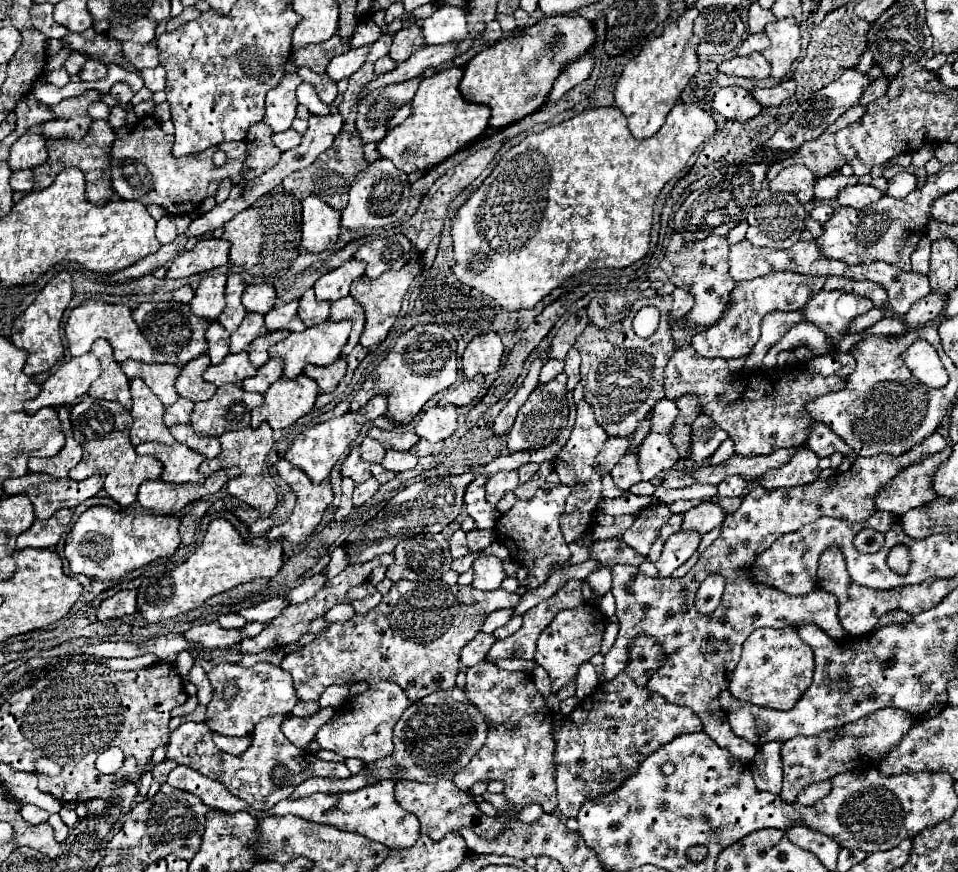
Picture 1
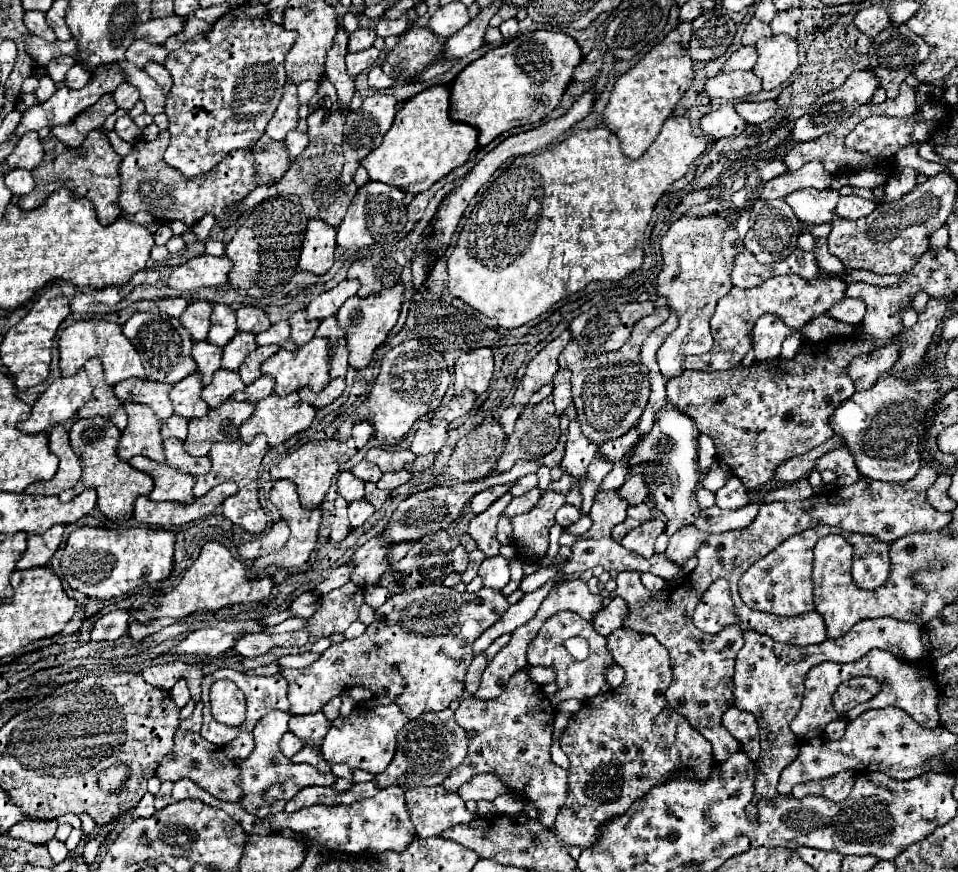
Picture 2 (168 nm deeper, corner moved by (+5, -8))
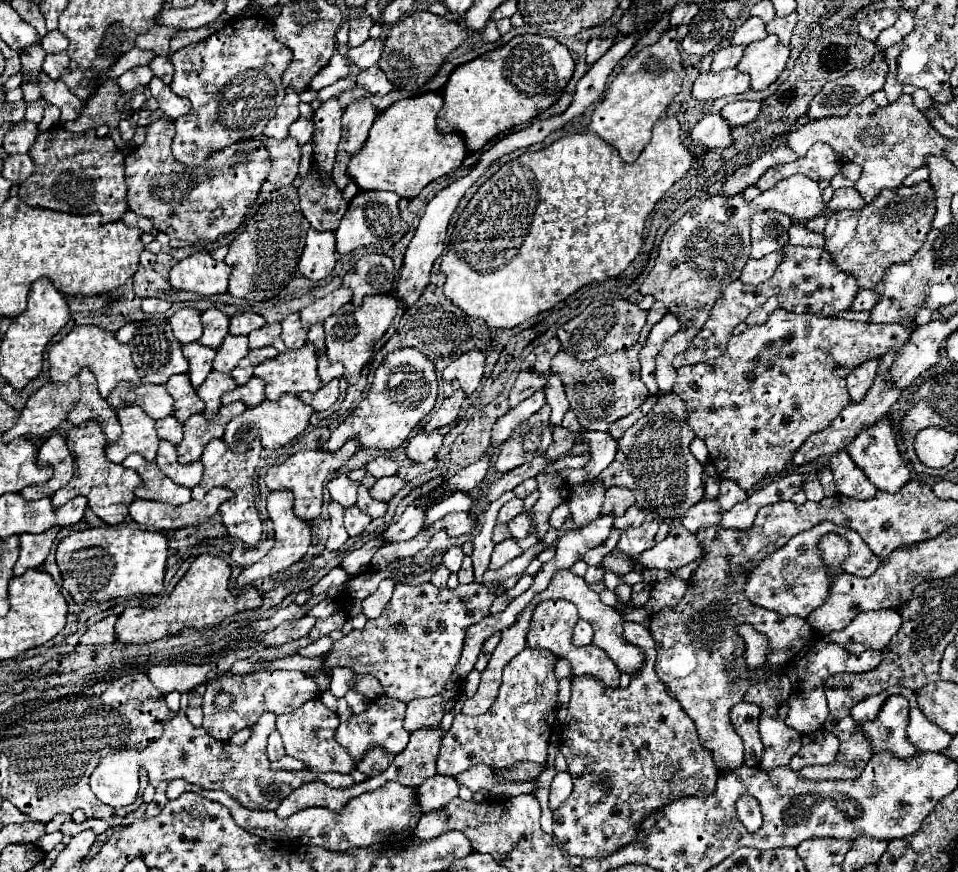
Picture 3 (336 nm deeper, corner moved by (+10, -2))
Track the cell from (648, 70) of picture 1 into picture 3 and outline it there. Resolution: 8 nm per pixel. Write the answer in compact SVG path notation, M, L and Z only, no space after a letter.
M670 27L654 45L638 51L614 77L604 99L596 105L588 129L616 147L626 163L636 161L650 141L652 125L662 117L670 101L678 95L684 77L686 71L680 59L676 29Z

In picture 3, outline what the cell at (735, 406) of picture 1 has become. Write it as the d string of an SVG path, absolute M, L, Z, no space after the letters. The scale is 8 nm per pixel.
M776 309L768 315L768 321L762 325L752 325L746 327L742 333L734 335L728 341L728 349L724 355L712 359L712 361L704 361L704 363L696 363L696 365L688 365L688 367L680 367L678 369L678 379L674 383L674 393L680 395L680 399L684 401L686 409L688 409L688 425L692 427L692 431L696 433L696 437L700 437L702 441L706 441L708 451L710 451L710 461L714 463L714 467L718 469L718 473L722 477L728 479L736 479L738 485L748 491L752 489L754 483L758 483L760 479L768 477L768 475L776 475L782 473L786 469L786 465L790 463L790 459L794 457L796 449L816 431L826 429L838 415L840 411L850 403L848 397L848 389L846 389L846 375L860 363L872 359L872 357L882 357L888 349L900 349L908 339L912 329L900 327L900 325L870 325L870 323L856 323L856 321L846 321L846 319L838 319L838 317L820 317L820 315L804 315L804 313L788 313L784 309Z

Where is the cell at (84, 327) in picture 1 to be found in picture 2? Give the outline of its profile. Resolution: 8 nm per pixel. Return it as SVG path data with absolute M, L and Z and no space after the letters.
M89 319L89 321L77 321L71 327L63 329L61 339L59 339L59 367L61 367L61 375L63 377L71 377L75 375L87 359L91 357L99 357L103 363L103 371L105 371L105 383L109 387L137 377L137 379L145 379L145 371L141 365L141 359L135 351L135 347L129 343L129 339L123 337L121 325L115 323L107 323L107 321L99 321L99 319Z

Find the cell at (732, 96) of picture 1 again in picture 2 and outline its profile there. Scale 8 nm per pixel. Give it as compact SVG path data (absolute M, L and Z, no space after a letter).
M731 103L721 105L719 109L707 113L700 121L701 129L712 135L715 140L739 135L745 131L745 125L747 123L737 115L737 111Z

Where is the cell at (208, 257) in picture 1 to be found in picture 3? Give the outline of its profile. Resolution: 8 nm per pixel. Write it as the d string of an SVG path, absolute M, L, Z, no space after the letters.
M200 251L170 269L170 285L176 291L194 291L200 295L224 293L230 271L232 267L224 261L216 261L208 251Z

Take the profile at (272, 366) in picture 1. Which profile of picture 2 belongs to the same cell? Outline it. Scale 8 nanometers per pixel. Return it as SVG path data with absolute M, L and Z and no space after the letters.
M261 375L255 383L247 385L243 391L235 393L233 399L235 401L247 401L247 403L259 403L261 399L265 399L273 393L273 385L275 385L275 381L269 375Z

